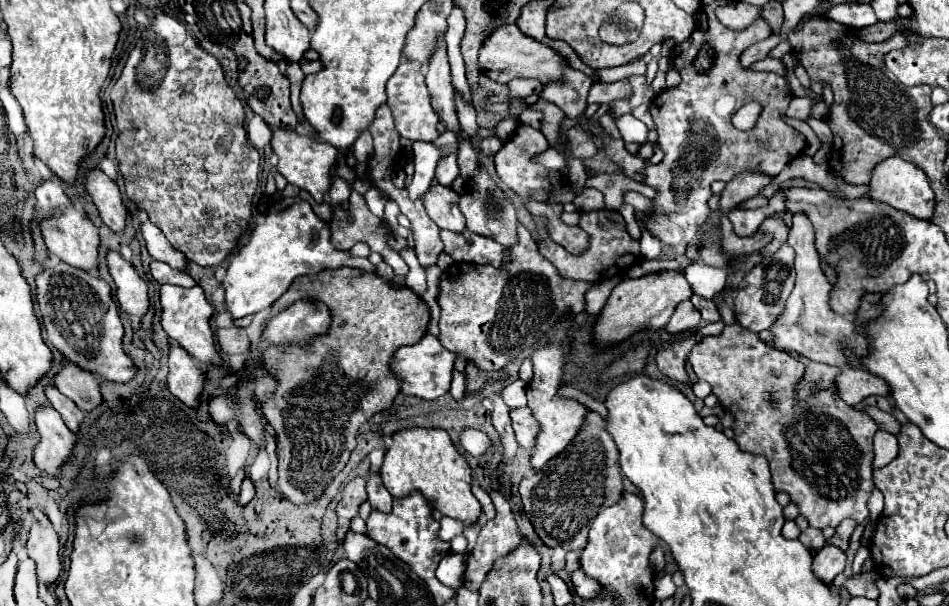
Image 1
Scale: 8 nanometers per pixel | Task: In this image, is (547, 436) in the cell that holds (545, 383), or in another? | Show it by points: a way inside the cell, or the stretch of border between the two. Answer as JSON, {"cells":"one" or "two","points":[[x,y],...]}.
{"cells":"one","points":[[549,410]]}

